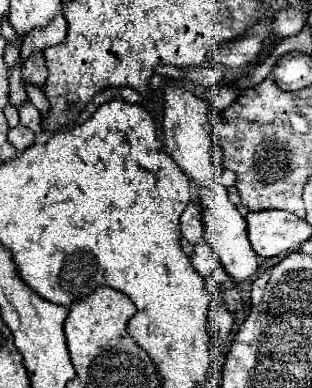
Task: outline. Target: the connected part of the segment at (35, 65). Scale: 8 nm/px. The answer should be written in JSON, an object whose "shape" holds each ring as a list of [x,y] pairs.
{"shape":[[[32,53],[30,59],[22,67],[22,79],[28,83],[34,83],[38,87],[44,85],[46,81],[46,65],[44,65],[44,55],[42,53]]]}

